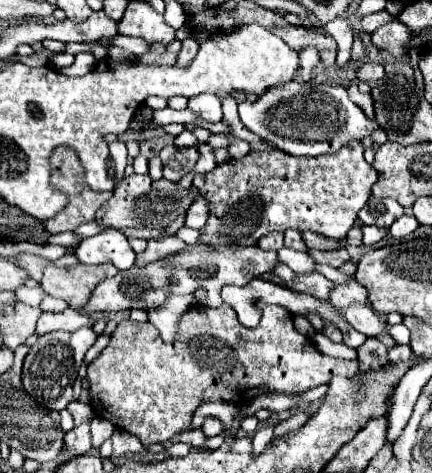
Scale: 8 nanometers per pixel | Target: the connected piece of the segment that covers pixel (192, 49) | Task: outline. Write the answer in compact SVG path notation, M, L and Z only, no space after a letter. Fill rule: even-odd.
M187 38L187 40L183 40L183 48L181 48L181 52L179 52L179 58L177 58L177 66L187 66L193 58L195 58L195 54L197 54L197 42L193 40L193 38Z

